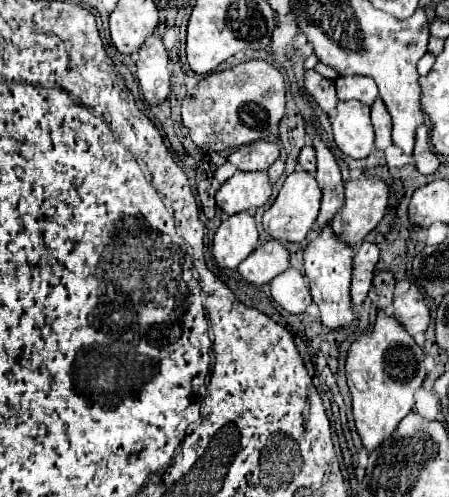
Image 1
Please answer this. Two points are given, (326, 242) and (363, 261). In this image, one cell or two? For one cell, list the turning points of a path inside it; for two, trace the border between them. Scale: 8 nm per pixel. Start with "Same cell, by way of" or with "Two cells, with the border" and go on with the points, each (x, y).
Two cells, with the border (355, 248), (355, 254), (353, 255), (352, 279), (350, 284), (351, 305), (355, 309)

